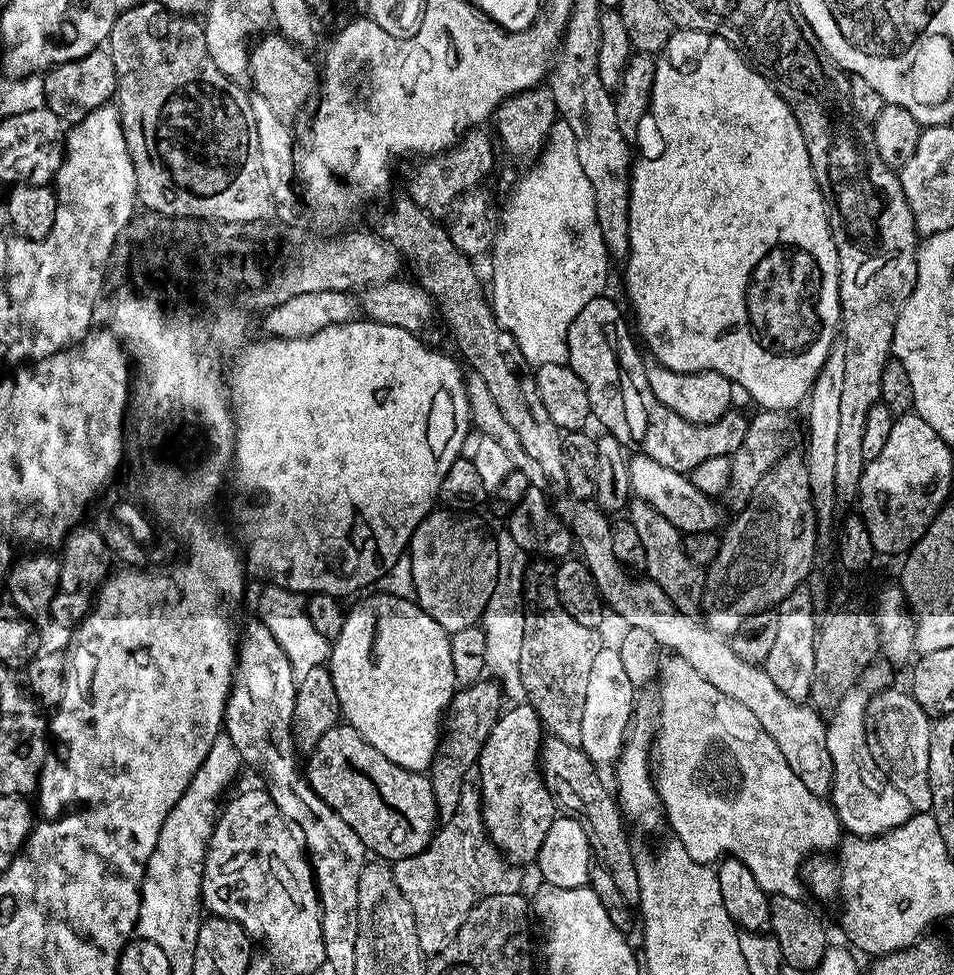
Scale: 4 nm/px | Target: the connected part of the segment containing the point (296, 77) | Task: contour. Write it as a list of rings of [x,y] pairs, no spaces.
[[[277,32],[270,33],[255,41],[257,44],[251,50],[248,58],[248,68],[254,84],[252,88],[256,94],[264,97],[282,124],[290,128],[295,125],[294,120],[310,92],[313,93],[317,89],[318,70],[317,67],[315,70],[310,59],[304,59],[302,55],[298,54],[299,49],[294,42]]]

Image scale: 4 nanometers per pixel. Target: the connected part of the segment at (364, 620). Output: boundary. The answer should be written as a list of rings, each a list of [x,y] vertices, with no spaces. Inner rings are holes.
[[[383,590],[377,592],[377,596],[368,596],[365,600],[358,601],[353,608],[349,607],[345,611],[344,621],[342,622],[342,634],[338,634],[338,638],[331,641],[331,652],[328,655],[326,667],[329,674],[332,675],[334,690],[338,690],[341,717],[348,725],[354,730],[358,730],[358,734],[362,734],[362,738],[366,738],[366,742],[370,742],[370,746],[374,746],[374,750],[378,750],[378,754],[386,754],[386,758],[390,758],[390,762],[394,762],[411,772],[427,773],[438,755],[438,749],[441,747],[442,721],[449,711],[452,693],[457,691],[458,688],[454,678],[454,666],[450,659],[450,634],[426,610],[420,608],[415,599],[407,596],[389,596]]]

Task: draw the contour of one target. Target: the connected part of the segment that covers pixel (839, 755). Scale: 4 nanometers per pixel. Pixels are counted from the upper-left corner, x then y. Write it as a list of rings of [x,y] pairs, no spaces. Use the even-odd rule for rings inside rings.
[[[888,662],[869,665],[857,685],[847,691],[845,698],[839,702],[831,717],[833,720],[827,721],[826,744],[832,758],[836,817],[840,819],[843,831],[854,836],[881,836],[884,832],[902,826],[914,815],[906,794],[902,794],[902,790],[893,786],[887,778],[875,780],[864,765],[868,760],[864,747],[870,744],[868,706],[879,692],[893,687],[892,671],[893,665]]]

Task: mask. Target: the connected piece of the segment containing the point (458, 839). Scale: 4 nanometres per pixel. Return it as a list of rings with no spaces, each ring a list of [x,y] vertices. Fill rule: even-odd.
[[[476,768],[466,770],[466,782],[462,782],[462,799],[454,818],[443,821],[422,854],[414,854],[391,865],[398,890],[406,894],[410,910],[414,910],[414,922],[418,926],[418,942],[425,957],[442,955],[446,946],[454,942],[462,922],[486,898],[496,894],[520,892],[520,872],[509,862],[504,853],[490,846],[488,831],[484,829],[484,809],[480,802],[480,773]]]

